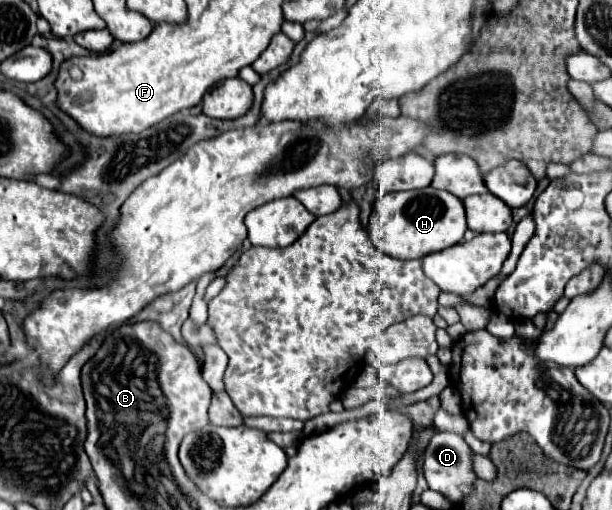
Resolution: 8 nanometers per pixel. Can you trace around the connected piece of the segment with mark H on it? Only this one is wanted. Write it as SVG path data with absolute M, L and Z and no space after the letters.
M378 186L375 192L369 236L373 244L387 256L399 260L423 258L427 254L459 244L463 240L465 230L467 224L463 202L445 190L435 190L427 186L409 192L383 192Z

